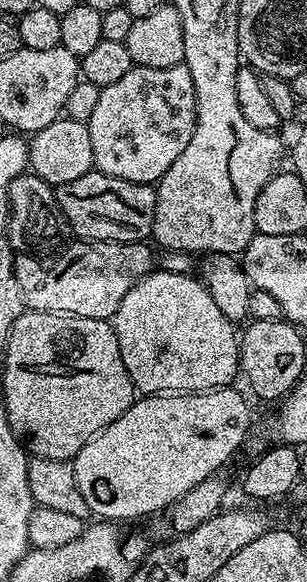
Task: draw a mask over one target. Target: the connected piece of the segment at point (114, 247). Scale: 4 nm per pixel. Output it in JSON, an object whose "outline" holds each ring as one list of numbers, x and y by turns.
{"outline":[[80,239,75,243,77,245,61,248,60,258,49,269,40,262,43,260,39,256,16,257,16,278,24,304,38,313,71,313,73,317,109,320,118,311,118,303,126,299,126,291,153,272,153,246,142,241,121,243]]}

